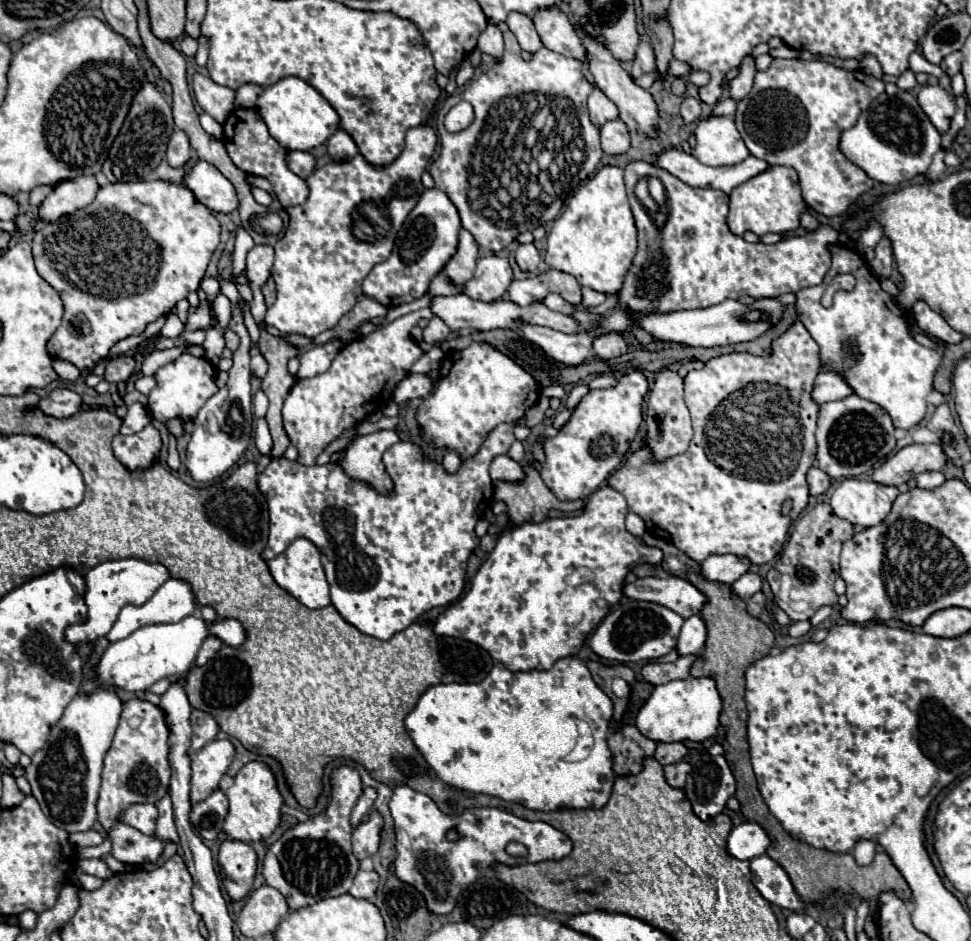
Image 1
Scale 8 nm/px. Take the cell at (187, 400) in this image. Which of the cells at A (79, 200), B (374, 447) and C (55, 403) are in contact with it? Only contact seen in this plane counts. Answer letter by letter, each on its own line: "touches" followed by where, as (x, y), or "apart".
A: apart
B: apart
C: apart

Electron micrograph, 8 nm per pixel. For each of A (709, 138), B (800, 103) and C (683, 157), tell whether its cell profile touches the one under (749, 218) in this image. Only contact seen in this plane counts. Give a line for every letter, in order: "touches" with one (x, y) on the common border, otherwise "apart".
A: apart
B: touches (798, 180)
C: touches (749, 178)

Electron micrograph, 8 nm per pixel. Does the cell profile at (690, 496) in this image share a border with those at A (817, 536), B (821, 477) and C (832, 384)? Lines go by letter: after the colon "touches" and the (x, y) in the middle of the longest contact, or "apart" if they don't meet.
A: touches (790, 529)
B: touches (807, 482)
C: touches (813, 386)

